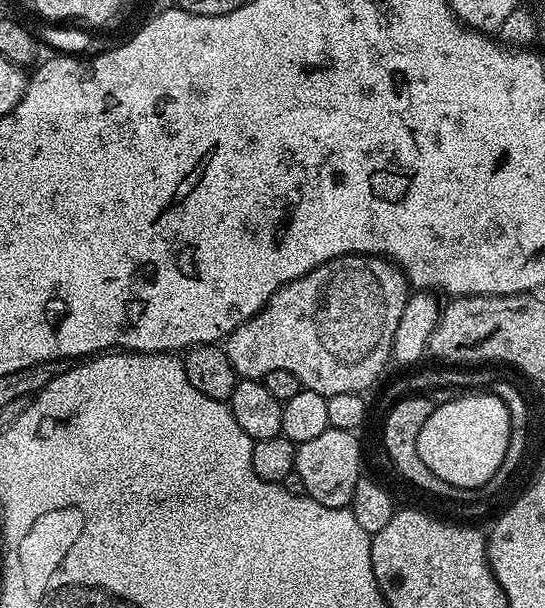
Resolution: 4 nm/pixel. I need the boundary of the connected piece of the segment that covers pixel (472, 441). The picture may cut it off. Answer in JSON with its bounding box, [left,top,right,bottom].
[417,391,510,491]

